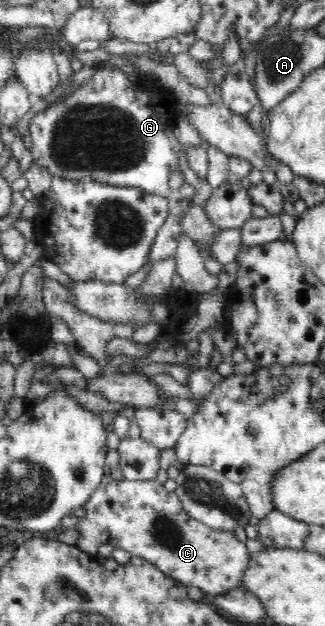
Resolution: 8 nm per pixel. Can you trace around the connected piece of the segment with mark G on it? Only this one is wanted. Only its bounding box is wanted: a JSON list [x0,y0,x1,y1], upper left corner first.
[29,68,196,203]

